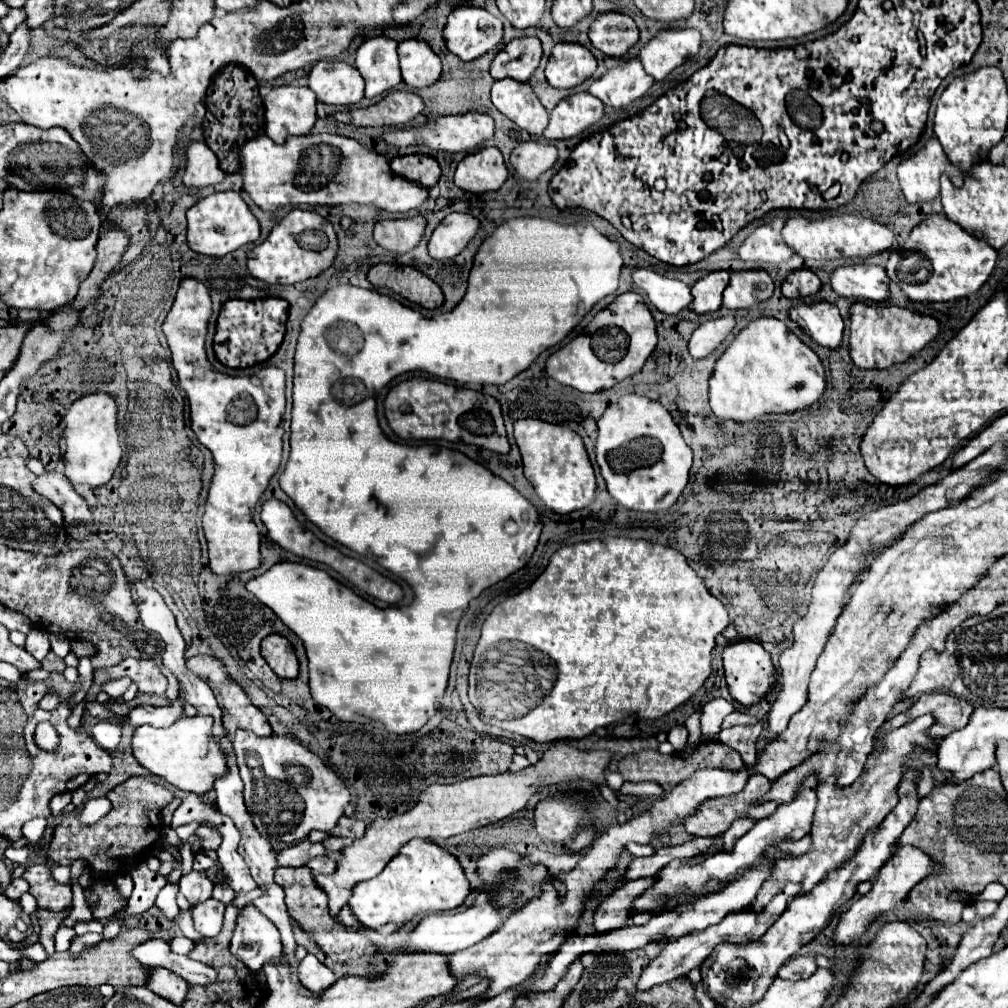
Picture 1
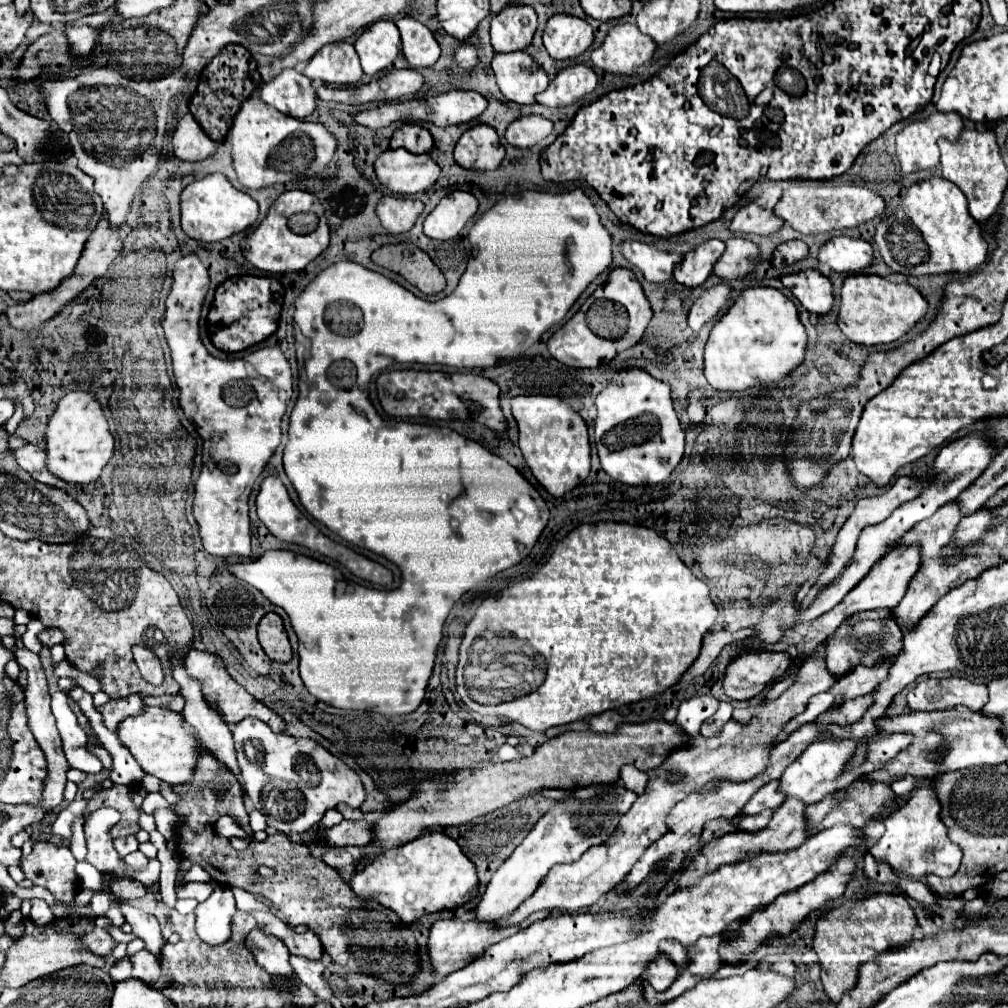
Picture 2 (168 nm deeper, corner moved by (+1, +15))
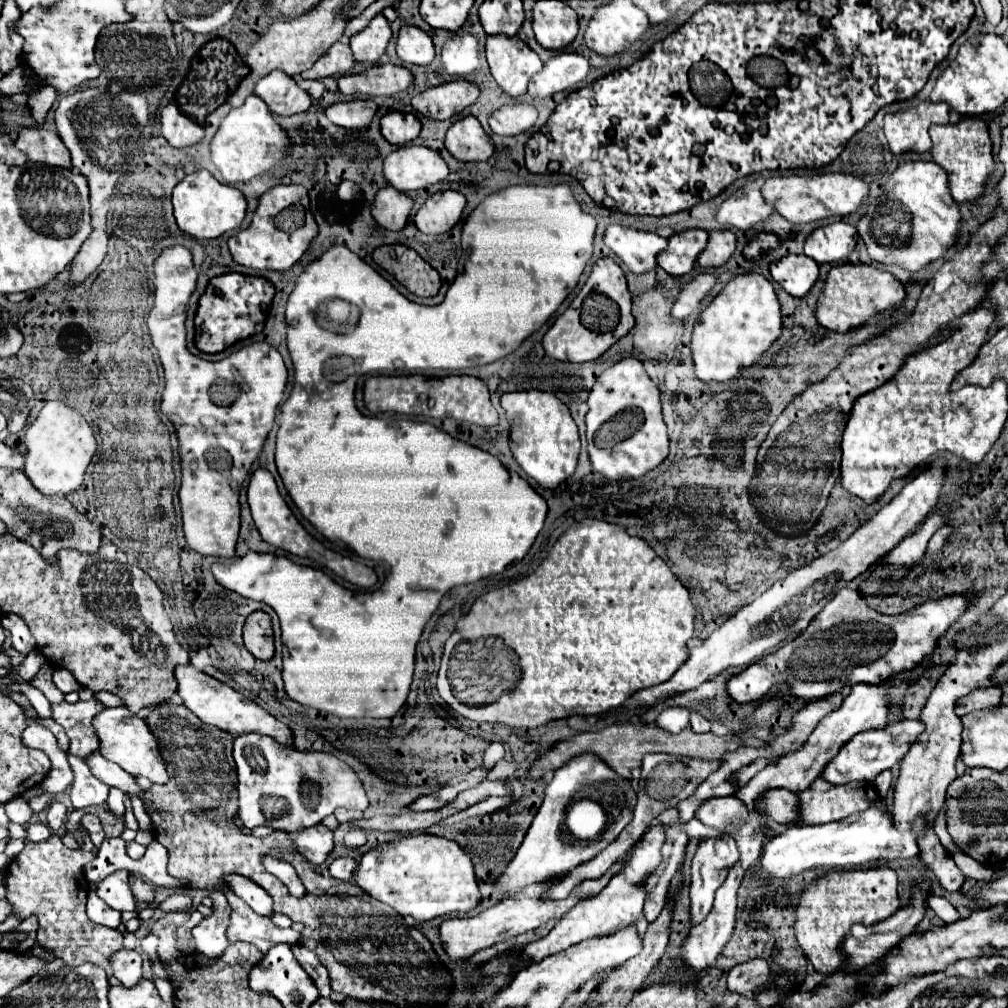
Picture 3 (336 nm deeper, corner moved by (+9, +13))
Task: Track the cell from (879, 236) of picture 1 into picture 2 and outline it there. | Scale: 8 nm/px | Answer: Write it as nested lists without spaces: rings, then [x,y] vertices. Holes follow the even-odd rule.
[[[799,180],[784,189],[780,203],[776,205],[776,215],[786,221],[792,229],[804,235],[818,235],[818,233],[832,233],[842,229],[852,229],[862,223],[870,223],[876,217],[884,215],[886,203],[874,191],[862,187],[821,187],[821,182]]]

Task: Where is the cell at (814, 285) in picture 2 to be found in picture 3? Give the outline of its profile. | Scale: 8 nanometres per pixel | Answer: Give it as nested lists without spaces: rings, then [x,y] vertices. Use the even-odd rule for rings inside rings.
[[[788,253],[770,263],[770,273],[790,295],[804,297],[818,279],[818,263],[806,255]]]

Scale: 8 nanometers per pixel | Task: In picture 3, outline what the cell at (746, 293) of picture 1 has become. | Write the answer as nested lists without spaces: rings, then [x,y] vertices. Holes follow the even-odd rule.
[[[728,229],[722,231],[710,231],[706,247],[700,251],[700,257],[696,259],[702,269],[710,267],[722,267],[730,255],[736,249],[736,235]]]

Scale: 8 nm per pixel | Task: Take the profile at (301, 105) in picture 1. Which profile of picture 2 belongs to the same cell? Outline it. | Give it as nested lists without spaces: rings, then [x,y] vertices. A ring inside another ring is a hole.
[[[284,69],[270,83],[264,83],[260,87],[260,99],[294,119],[304,119],[316,109],[316,89],[296,69]]]

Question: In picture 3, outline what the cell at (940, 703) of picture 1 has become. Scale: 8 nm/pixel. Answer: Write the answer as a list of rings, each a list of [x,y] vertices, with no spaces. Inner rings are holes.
[[[986,687],[986,689],[976,689],[968,693],[960,703],[956,705],[956,713],[962,717],[966,713],[972,713],[976,709],[990,709],[996,707],[1002,699],[1002,691],[998,687]]]

